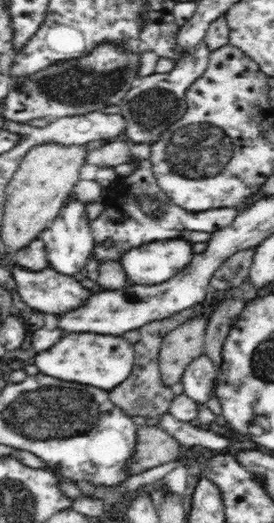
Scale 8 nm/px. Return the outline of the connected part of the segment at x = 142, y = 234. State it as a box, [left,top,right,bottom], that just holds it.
[82,156,236,281]

